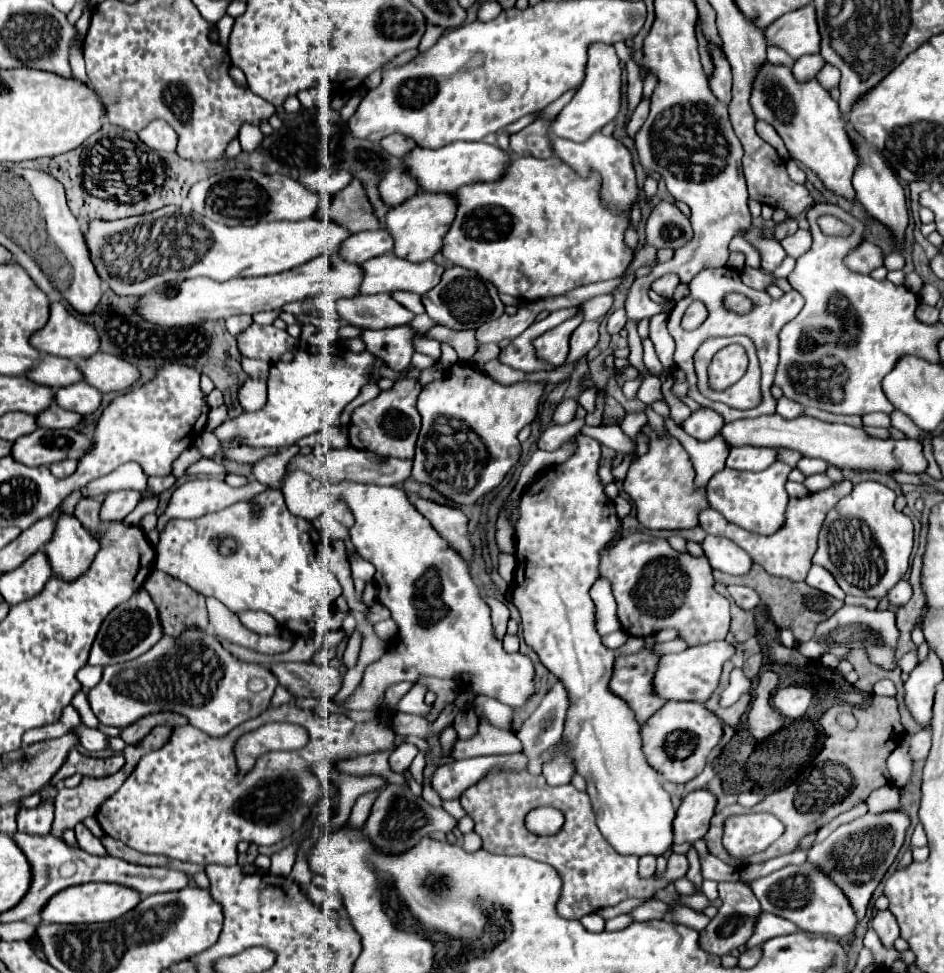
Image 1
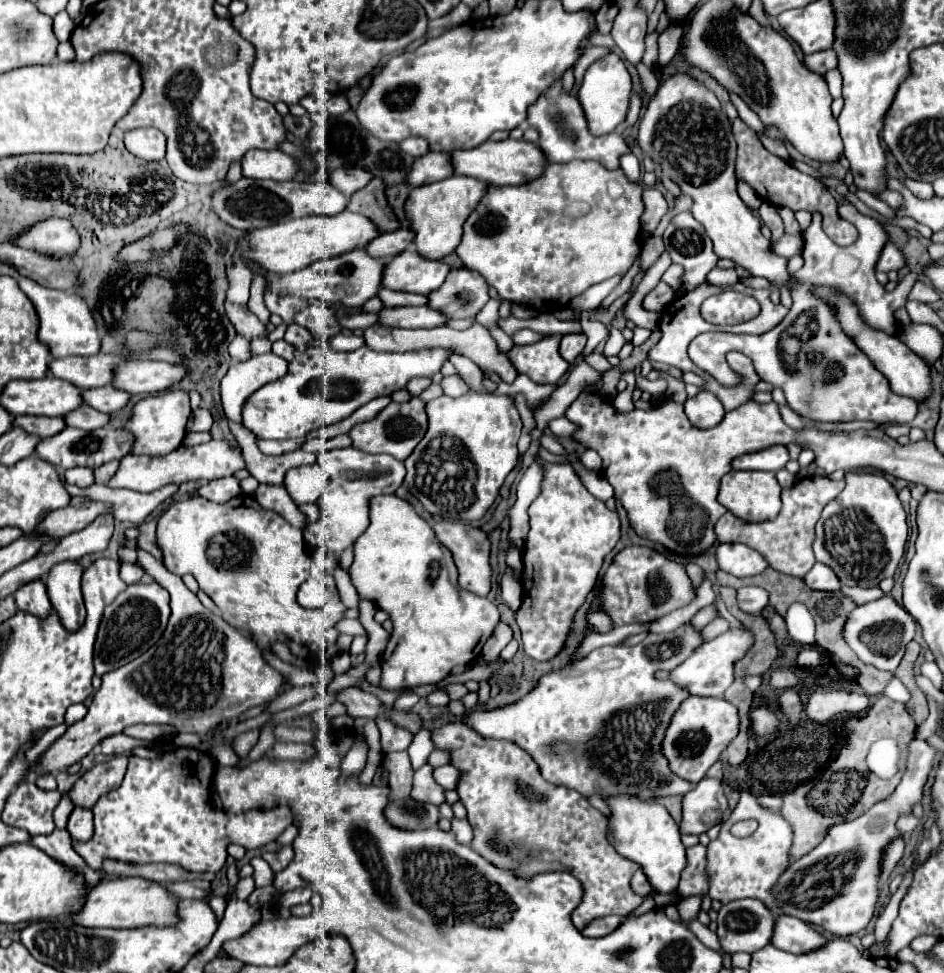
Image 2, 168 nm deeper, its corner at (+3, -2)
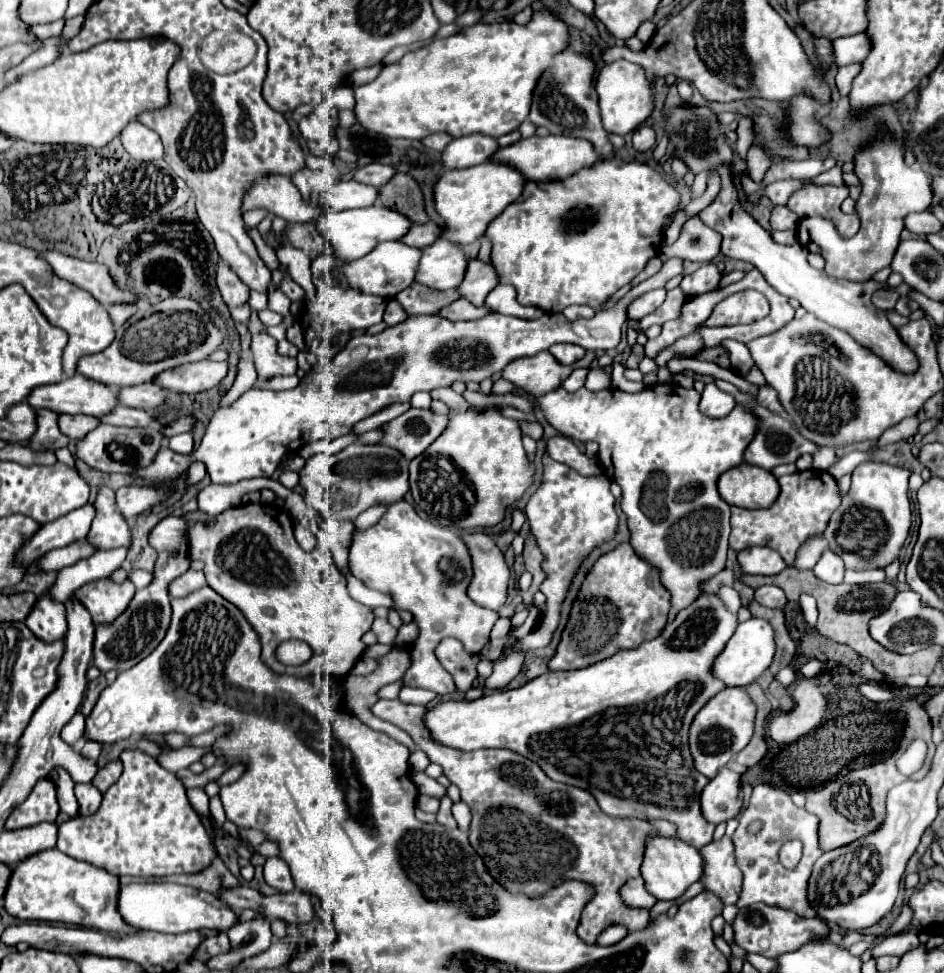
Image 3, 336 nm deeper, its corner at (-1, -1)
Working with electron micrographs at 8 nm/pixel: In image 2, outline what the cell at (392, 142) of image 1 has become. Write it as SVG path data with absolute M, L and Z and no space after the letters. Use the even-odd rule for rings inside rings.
M410 137L410 139L402 141L400 147L404 153L408 153L412 157L420 157L420 155L426 155L430 151L430 145L424 137Z

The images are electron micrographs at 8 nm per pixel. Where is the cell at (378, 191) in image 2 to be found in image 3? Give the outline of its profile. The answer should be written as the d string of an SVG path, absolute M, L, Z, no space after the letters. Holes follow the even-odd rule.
M394 174L388 184L380 188L380 204L404 214L414 224L424 224L428 220L422 206L422 192L418 182L408 174Z

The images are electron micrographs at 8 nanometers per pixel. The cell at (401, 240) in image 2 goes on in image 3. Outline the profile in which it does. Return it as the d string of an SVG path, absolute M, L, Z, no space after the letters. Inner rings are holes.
M428 222L428 224L416 224L416 226L412 226L408 230L408 234L400 242L408 244L408 246L414 246L414 248L426 248L438 236L440 236L440 226L434 224L434 222Z

